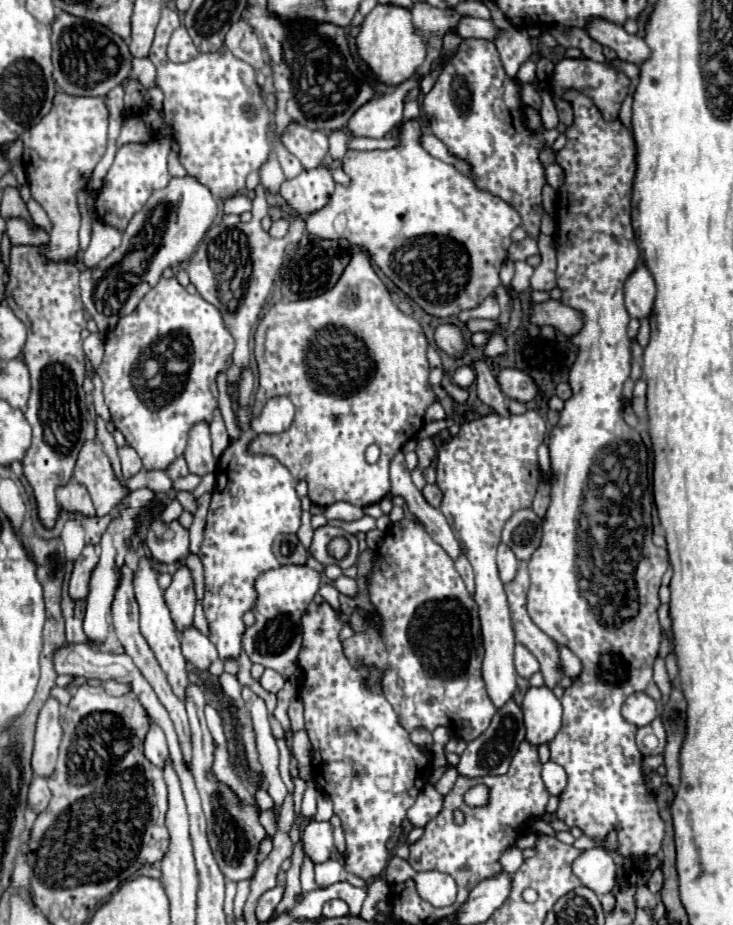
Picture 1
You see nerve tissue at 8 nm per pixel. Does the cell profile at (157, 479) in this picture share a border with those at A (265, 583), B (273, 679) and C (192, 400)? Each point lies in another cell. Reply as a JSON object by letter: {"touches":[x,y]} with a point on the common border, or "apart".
{"A":"apart","B":"apart","C":{"touches":[153,470]}}

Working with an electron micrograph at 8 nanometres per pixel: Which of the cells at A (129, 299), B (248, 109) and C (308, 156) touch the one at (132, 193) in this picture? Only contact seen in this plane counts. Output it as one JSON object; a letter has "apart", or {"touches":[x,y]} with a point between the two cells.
{"A":{"touches":[146,203]},"B":{"touches":[173,131]},"C":"apart"}

